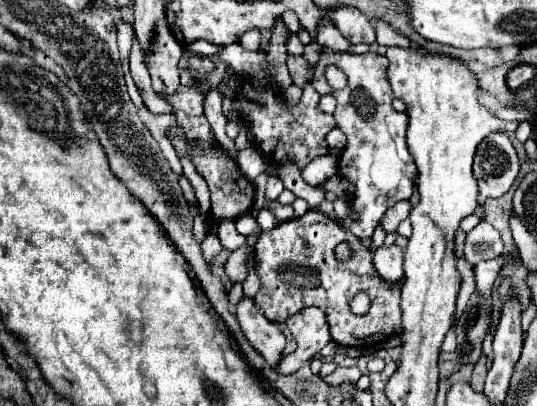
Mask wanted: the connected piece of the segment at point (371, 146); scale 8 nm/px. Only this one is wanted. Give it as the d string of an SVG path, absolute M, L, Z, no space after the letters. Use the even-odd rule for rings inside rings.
M324 50L320 54L318 64L314 66L312 86L318 90L320 96L334 94L338 98L338 106L334 110L336 128L346 134L346 146L338 156L338 172L354 186L350 194L350 212L342 220L342 228L352 232L354 236L366 240L372 238L376 224L382 220L384 212L400 200L410 200L416 188L416 174L418 168L414 166L414 158L406 146L406 128L408 116L404 112L396 112L392 108L393 92L386 76L388 58L376 52L332 52ZM328 64L336 64L348 76L348 88L342 92L330 90L324 68Z

